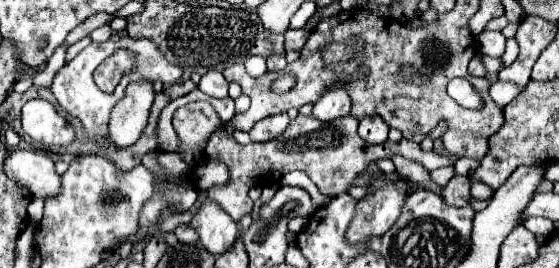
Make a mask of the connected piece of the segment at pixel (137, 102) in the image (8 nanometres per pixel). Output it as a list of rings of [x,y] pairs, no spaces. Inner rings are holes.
[[[139,80],[127,86],[125,96],[113,106],[109,136],[117,146],[131,146],[143,132],[155,92],[151,80]]]

